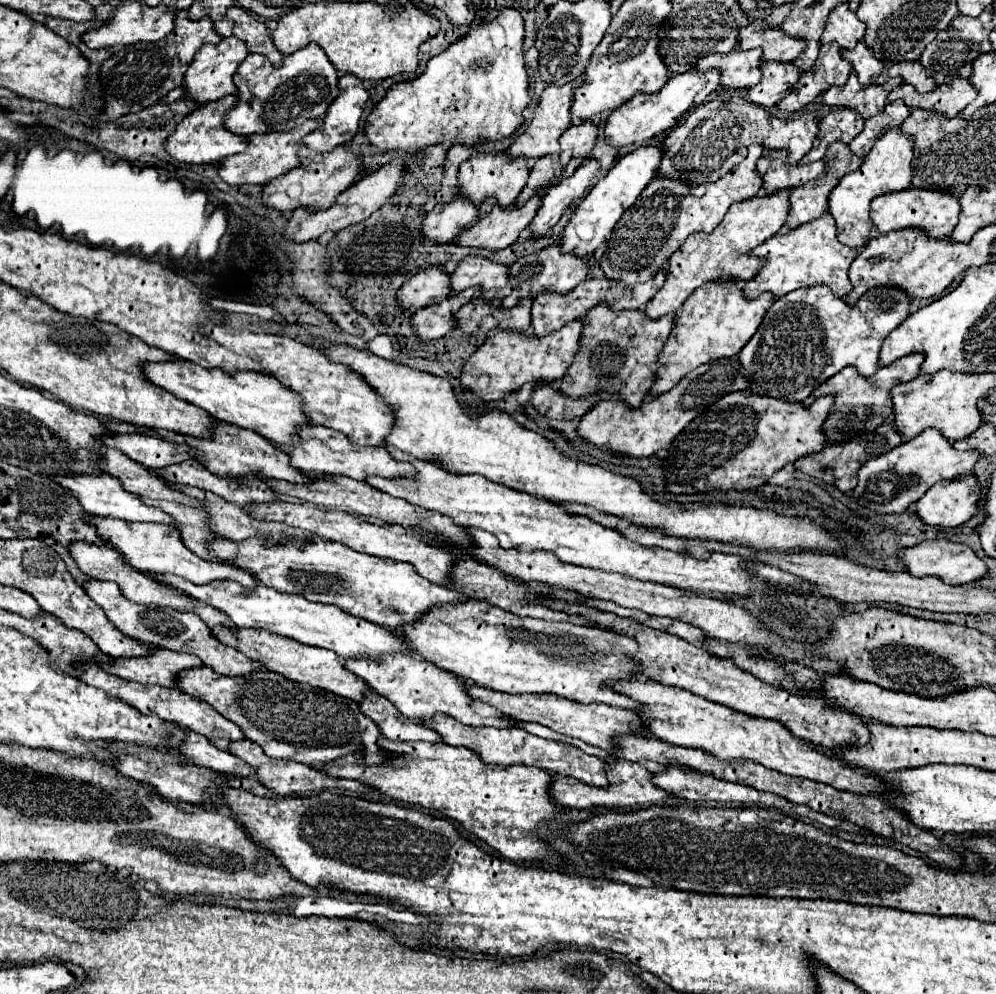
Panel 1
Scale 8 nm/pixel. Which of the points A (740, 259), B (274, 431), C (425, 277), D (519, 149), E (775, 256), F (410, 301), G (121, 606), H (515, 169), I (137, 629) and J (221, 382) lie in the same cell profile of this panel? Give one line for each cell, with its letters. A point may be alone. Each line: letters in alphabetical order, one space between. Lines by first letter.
A
B J
C F
D
E
G I
H

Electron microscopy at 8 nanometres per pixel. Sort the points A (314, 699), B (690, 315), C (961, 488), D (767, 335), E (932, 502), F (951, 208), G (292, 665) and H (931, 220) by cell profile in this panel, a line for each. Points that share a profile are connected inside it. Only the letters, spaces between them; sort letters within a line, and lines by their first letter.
A
B
C E
D
F H
G

